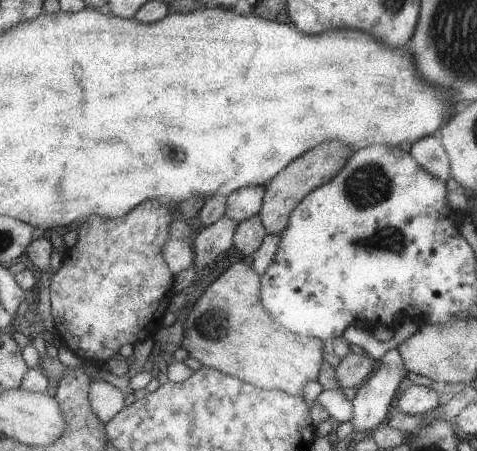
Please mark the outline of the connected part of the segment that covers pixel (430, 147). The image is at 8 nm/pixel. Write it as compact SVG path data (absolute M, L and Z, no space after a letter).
M439 134L426 136L414 143L410 150L422 168L432 174L436 180L446 182L451 177L452 164Z

